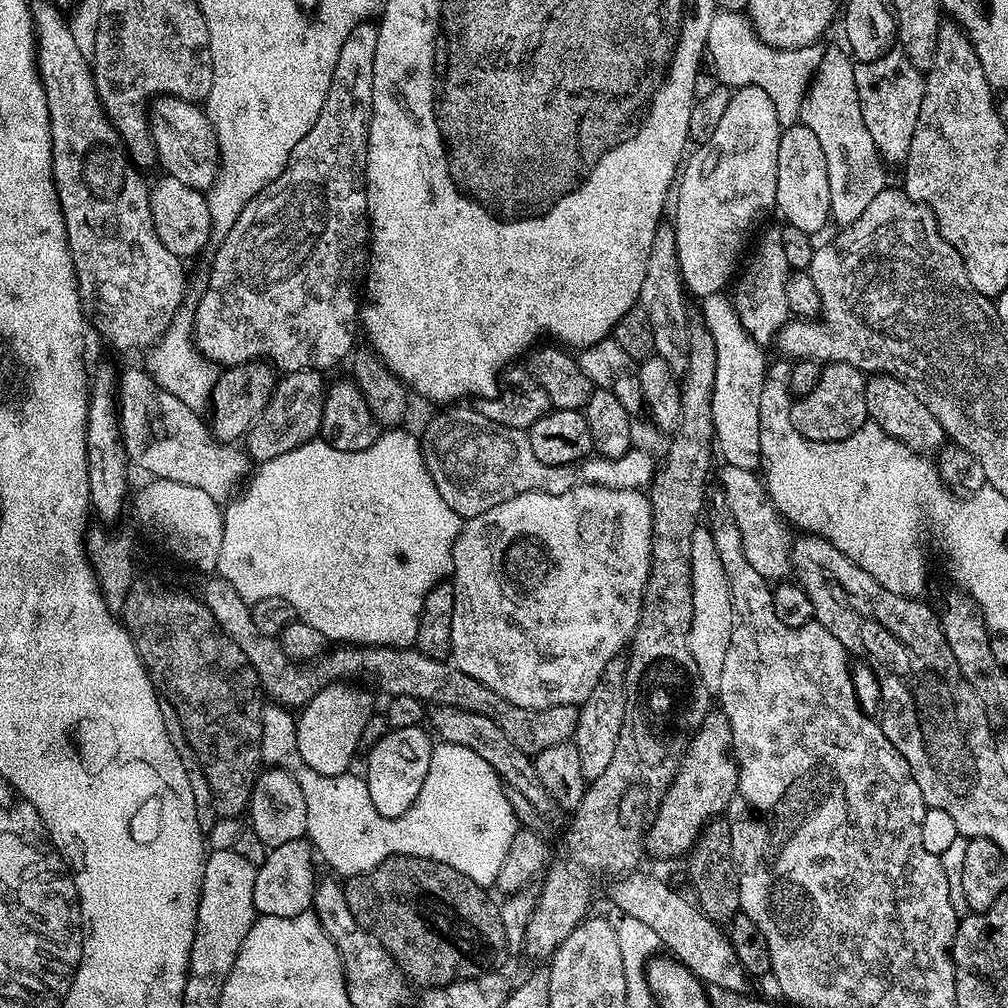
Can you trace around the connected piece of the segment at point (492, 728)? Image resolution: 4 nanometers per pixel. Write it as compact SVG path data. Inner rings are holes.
M433 707L426 716L427 723L432 723L431 731L445 744L454 746L466 746L466 750L474 750L474 754L486 758L490 766L500 776L505 785L514 787L525 798L530 806L541 814L548 814L553 811L554 805L550 794L546 794L546 786L542 786L542 778L538 778L538 770L533 757L527 756L510 738L506 738L502 726L498 722L490 722L482 714L474 714L470 710L458 710L457 708Z

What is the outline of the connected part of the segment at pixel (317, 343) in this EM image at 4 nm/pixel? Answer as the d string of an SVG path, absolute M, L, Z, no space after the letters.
M372 22L360 24L354 30L350 30L350 38L346 38L346 42L342 42L342 51L338 54L338 66L334 66L334 74L330 82L330 90L326 94L326 102L322 102L322 110L318 114L318 122L314 122L314 126L306 134L306 138L302 138L302 142L298 142L298 146L292 151L292 157L288 159L288 165L282 170L282 174L274 182L270 182L270 186L266 186L254 198L250 198L250 202L246 202L246 206L242 210L242 214L238 214L238 222L234 222L234 226L219 241L220 249L216 252L216 257L212 260L212 269L208 272L208 285L204 288L204 293L200 296L200 301L194 304L194 319L192 321L192 339L196 342L196 351L200 352L207 360L215 362L220 366L231 366L235 364L250 363L252 361L267 361L273 369L279 370L281 373L290 372L306 372L309 370L325 370L324 368L332 368L339 360L347 361L350 353L353 351L354 345L357 343L356 332L358 336L358 317L360 314L360 306L362 303L362 281L366 276L366 265L370 255L370 221L368 219L368 195L364 191L364 171L366 170L366 154L368 153L368 127L372 121L372 91L374 90L374 54L378 50L378 34L376 33L377 25Z

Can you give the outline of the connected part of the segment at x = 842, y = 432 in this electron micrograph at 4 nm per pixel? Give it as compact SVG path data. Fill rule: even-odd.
M825 363L820 369L818 386L814 386L810 394L793 399L790 422L794 422L794 430L798 430L802 438L818 442L841 440L854 434L854 430L858 430L869 419L864 393L865 381L865 373L854 366Z

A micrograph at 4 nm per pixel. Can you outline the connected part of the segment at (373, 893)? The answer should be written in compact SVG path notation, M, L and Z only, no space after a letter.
M392 856L369 872L347 877L344 884L350 914L354 914L356 921L369 934L378 938L405 977L424 985L424 988L440 988L456 980L493 971L504 952L509 951L497 901L492 901L484 892L487 891L466 878L466 874L458 874L458 870L442 862L417 856Z

